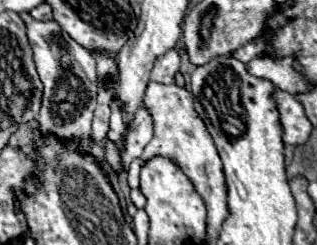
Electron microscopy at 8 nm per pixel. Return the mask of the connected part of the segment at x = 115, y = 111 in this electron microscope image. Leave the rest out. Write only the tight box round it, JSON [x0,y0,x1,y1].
[107,99,125,139]

